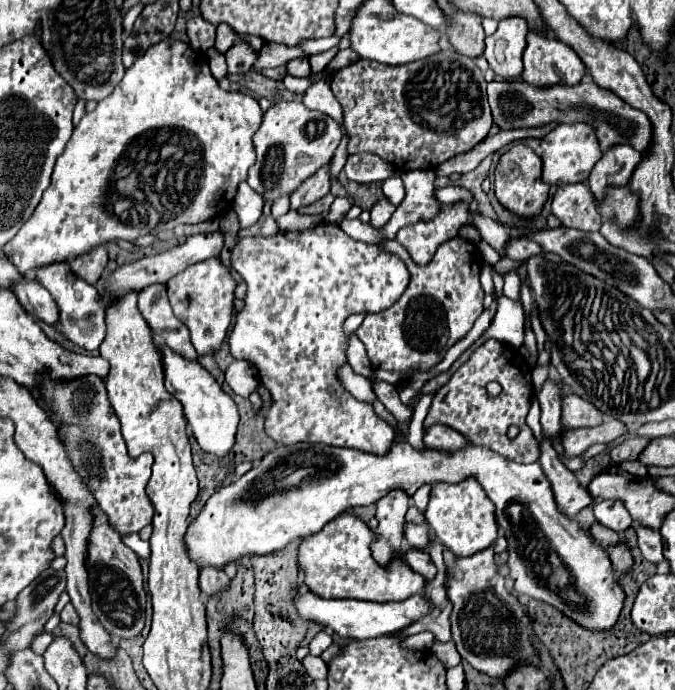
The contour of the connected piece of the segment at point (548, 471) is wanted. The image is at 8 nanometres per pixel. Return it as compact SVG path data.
M549 438L541 442L541 450L543 452L541 452L539 462L543 466L545 476L549 478L551 486L553 486L553 494L555 494L559 510L563 510L567 516L575 516L579 510L593 504L595 498L589 494L587 488L583 488L579 484L575 474L561 464Z

